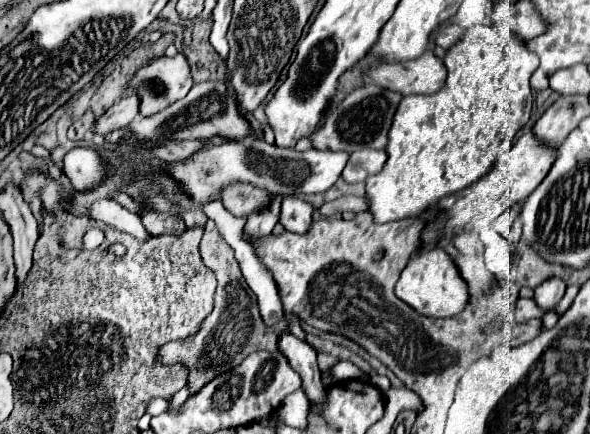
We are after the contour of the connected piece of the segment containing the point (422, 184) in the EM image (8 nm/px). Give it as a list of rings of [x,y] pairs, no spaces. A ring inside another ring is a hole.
[[[477,24],[467,28],[463,38],[447,50],[443,64],[447,68],[447,82],[439,92],[429,96],[403,96],[389,130],[385,148],[389,156],[387,164],[379,174],[365,180],[369,210],[379,224],[417,216],[437,206],[443,196],[463,190],[483,178],[491,170],[501,142],[505,138],[515,138],[529,120],[533,104],[529,78],[537,70],[539,58],[527,50],[525,42],[519,40],[507,24]]]

